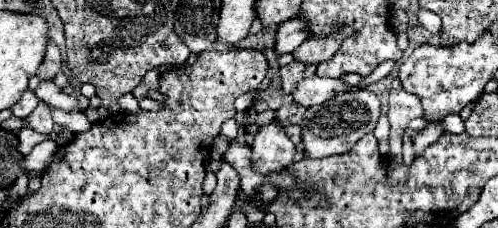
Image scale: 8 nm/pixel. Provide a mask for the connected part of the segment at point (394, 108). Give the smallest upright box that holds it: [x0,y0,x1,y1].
[389,89,421,164]

